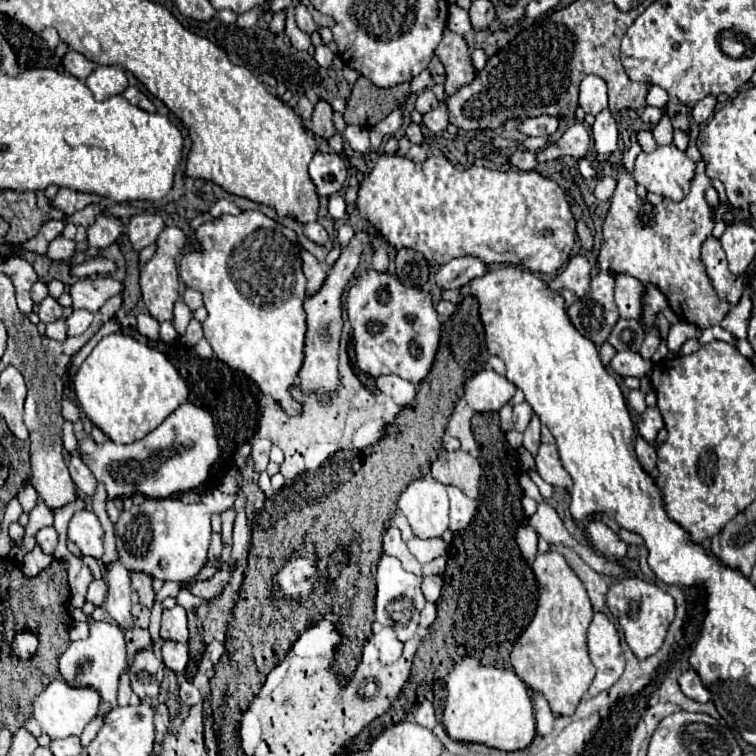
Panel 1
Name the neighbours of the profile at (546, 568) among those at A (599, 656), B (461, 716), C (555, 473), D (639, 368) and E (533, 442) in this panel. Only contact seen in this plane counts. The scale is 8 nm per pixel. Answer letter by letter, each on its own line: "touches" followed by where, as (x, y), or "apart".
A: touches (589, 654)
B: touches (520, 678)
C: apart
D: apart
E: apart

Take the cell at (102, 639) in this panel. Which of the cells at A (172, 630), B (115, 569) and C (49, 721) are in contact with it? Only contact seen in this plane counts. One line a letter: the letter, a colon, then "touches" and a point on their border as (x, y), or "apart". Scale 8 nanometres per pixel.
A: apart
B: touches (116, 624)
C: touches (84, 686)

